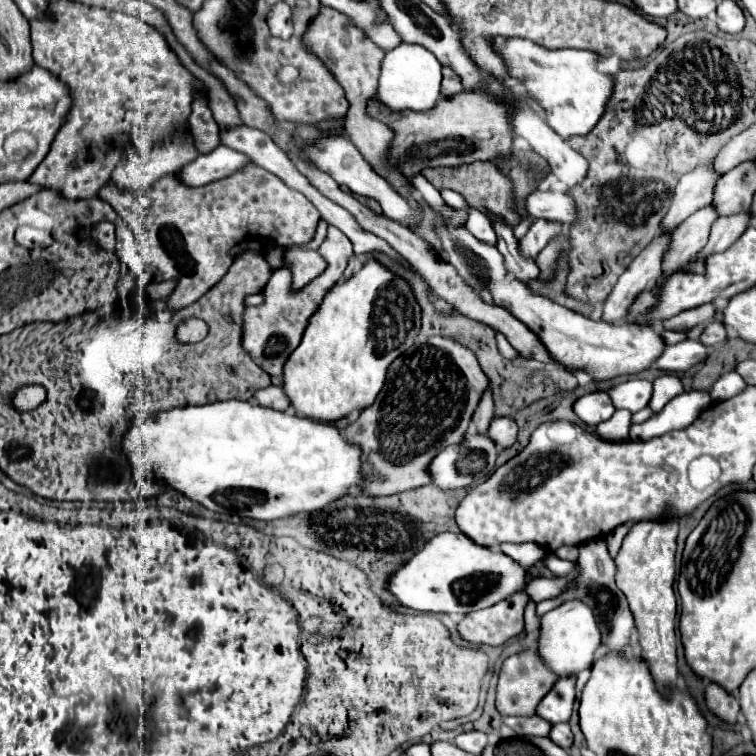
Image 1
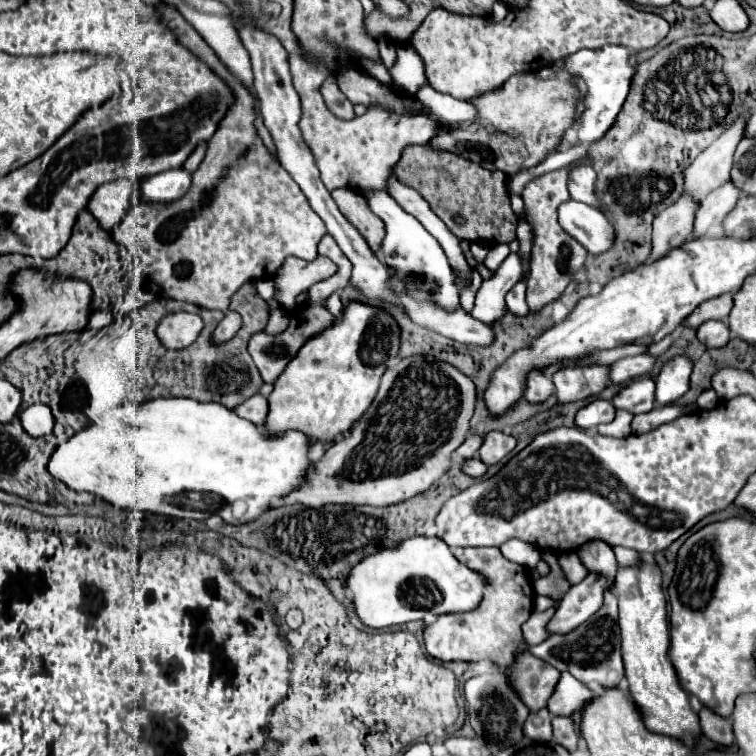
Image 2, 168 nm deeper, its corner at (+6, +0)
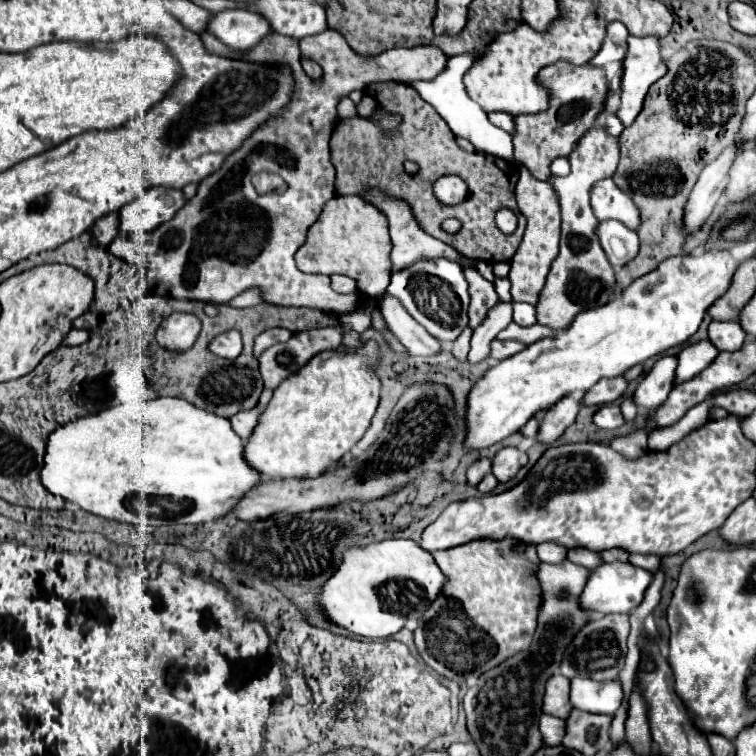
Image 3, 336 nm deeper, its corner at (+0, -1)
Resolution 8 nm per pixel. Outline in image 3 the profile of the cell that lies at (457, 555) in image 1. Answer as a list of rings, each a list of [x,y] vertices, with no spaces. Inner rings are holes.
[[[384,540],[378,544],[368,544],[356,550],[348,550],[344,554],[344,562],[340,564],[340,570],[324,584],[322,588],[322,608],[326,610],[328,618],[342,628],[366,636],[366,638],[390,638],[396,632],[400,632],[406,622],[420,620],[424,612],[432,606],[432,602],[442,594],[444,584],[448,582],[446,574],[436,564],[432,552],[424,550],[414,540]]]

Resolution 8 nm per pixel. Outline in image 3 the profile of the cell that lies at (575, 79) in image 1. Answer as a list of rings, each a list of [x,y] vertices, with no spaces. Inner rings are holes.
[[[628,36],[628,52],[622,60],[622,94],[620,108],[616,112],[622,126],[630,126],[636,114],[642,110],[644,94],[650,84],[666,74],[666,66],[660,58],[660,44],[656,38]]]

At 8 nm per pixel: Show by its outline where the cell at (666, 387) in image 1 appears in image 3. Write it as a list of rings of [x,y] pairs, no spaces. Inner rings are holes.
[[[702,340],[702,342],[696,342],[692,346],[686,346],[678,354],[678,366],[676,366],[674,384],[680,384],[680,382],[686,382],[686,380],[694,378],[706,366],[710,366],[716,356],[718,356],[718,350],[708,340]]]

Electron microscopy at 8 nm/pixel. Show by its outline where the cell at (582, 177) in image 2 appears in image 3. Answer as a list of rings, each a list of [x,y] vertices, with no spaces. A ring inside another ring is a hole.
[[[602,178],[592,186],[590,202],[598,220],[620,220],[632,230],[636,230],[640,224],[636,204],[620,188],[616,188],[612,178]]]

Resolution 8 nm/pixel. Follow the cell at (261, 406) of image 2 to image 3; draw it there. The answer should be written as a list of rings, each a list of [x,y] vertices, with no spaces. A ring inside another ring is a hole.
[[[252,408],[252,410],[240,410],[230,418],[230,422],[232,422],[232,428],[238,430],[238,434],[248,440],[258,424],[258,418],[260,418],[260,410]]]

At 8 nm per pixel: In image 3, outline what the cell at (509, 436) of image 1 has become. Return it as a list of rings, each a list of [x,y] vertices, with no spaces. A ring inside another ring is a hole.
[[[502,448],[496,452],[496,456],[492,458],[492,474],[500,480],[500,482],[508,482],[510,478],[516,476],[516,472],[526,466],[528,456],[526,452],[518,450],[518,448]]]

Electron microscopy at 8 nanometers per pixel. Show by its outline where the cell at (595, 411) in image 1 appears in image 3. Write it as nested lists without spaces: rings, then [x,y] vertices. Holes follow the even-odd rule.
[[[608,404],[602,406],[596,414],[594,414],[594,424],[602,430],[616,430],[624,424],[624,416],[620,412],[620,406],[616,404]]]

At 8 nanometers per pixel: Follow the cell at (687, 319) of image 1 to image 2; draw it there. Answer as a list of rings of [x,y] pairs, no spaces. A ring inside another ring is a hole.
[[[724,293],[720,297],[714,297],[710,301],[704,301],[698,309],[694,309],[694,313],[686,319],[686,325],[688,327],[700,327],[702,323],[706,321],[726,321],[730,311],[732,311],[732,305],[734,305],[734,293]]]

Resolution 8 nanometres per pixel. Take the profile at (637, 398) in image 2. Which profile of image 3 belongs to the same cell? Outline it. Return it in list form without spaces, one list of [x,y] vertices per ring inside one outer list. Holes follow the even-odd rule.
[[[664,356],[644,376],[634,392],[634,404],[644,410],[656,410],[662,406],[672,390],[672,374],[676,370],[676,358]]]

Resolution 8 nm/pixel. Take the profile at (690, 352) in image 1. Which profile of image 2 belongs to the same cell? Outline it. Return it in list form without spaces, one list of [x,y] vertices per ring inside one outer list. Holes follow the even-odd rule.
[[[636,355],[636,357],[622,357],[616,363],[610,365],[608,373],[608,385],[624,385],[632,381],[632,377],[644,375],[652,369],[656,357],[650,355]]]

